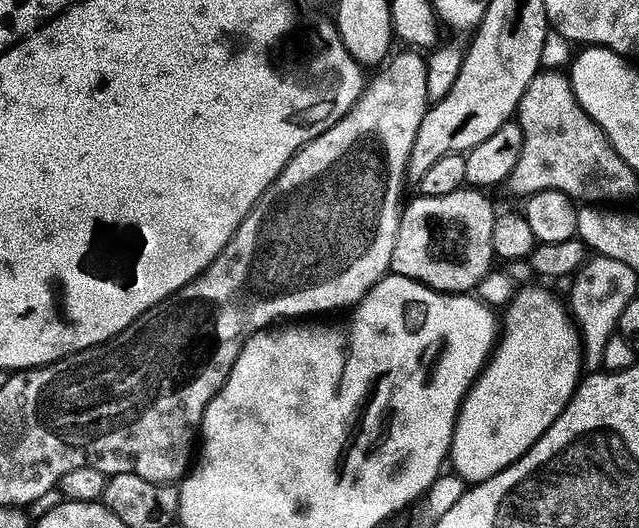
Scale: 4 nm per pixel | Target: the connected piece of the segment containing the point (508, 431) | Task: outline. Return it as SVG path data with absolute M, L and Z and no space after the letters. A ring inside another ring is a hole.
M535 287L516 291L514 300L507 305L507 324L505 320L501 339L459 411L449 460L452 465L455 463L457 475L471 486L484 484L516 464L561 418L585 376L583 338L568 305L564 301L562 304L553 293Z

